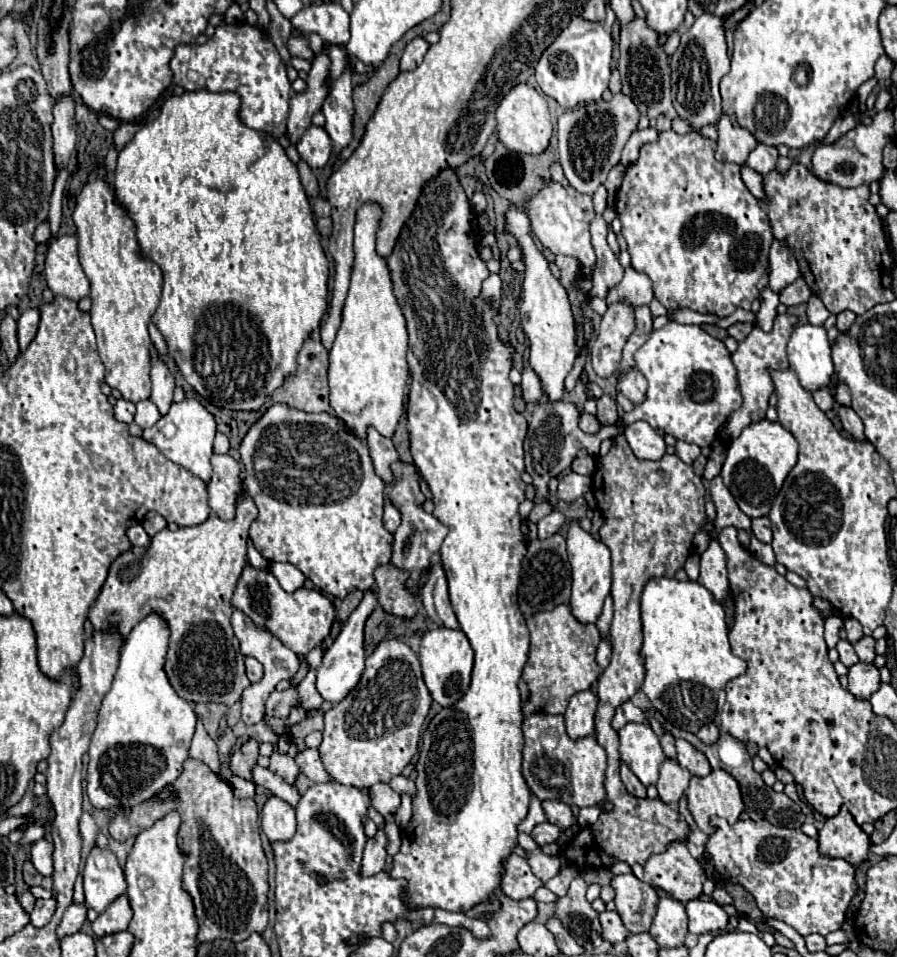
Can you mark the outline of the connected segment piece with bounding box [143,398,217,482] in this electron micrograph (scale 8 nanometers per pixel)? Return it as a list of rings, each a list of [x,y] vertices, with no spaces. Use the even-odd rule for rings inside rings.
[[[185,398],[181,404],[171,404],[167,416],[163,416],[153,428],[143,432],[143,440],[155,444],[159,452],[169,458],[171,462],[187,468],[191,474],[209,482],[211,478],[211,464],[209,458],[213,454],[213,438],[215,438],[215,418],[193,398]],[[171,439],[171,440],[167,440]]]

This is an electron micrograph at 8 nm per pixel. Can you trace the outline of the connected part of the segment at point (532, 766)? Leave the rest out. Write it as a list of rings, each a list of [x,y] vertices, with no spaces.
[[[531,714],[523,722],[525,750],[523,750],[523,776],[531,792],[539,800],[563,800],[569,806],[595,806],[601,812],[613,810],[605,796],[605,768],[607,754],[593,736],[571,740],[565,732],[563,716],[553,714]]]

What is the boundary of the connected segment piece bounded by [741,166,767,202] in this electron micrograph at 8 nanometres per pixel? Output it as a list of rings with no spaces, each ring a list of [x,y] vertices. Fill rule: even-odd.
[[[743,166],[741,176],[743,176],[745,186],[751,190],[751,194],[757,196],[761,202],[767,202],[767,194],[763,188],[763,176],[761,174],[755,174],[755,170],[751,170],[749,166]]]

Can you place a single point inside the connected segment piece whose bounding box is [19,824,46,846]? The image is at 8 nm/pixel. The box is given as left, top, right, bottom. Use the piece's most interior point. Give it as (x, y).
(34, 832)

